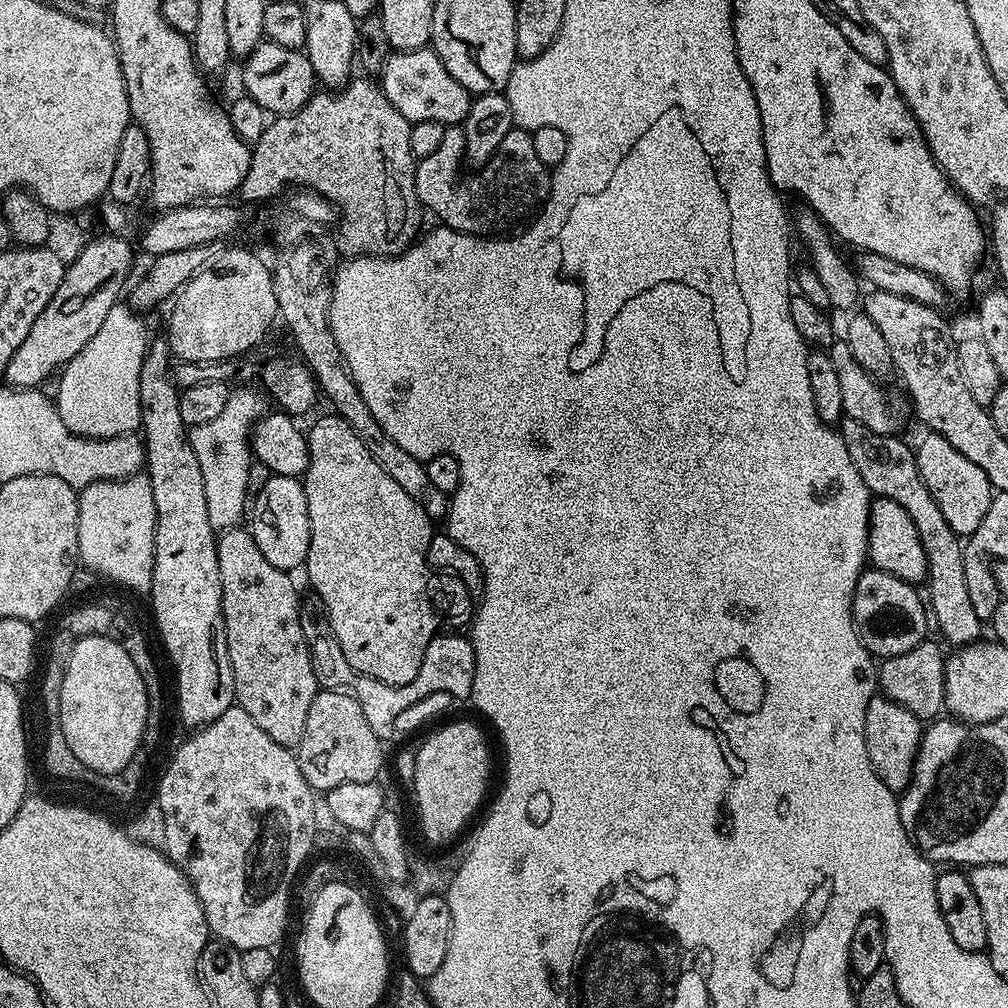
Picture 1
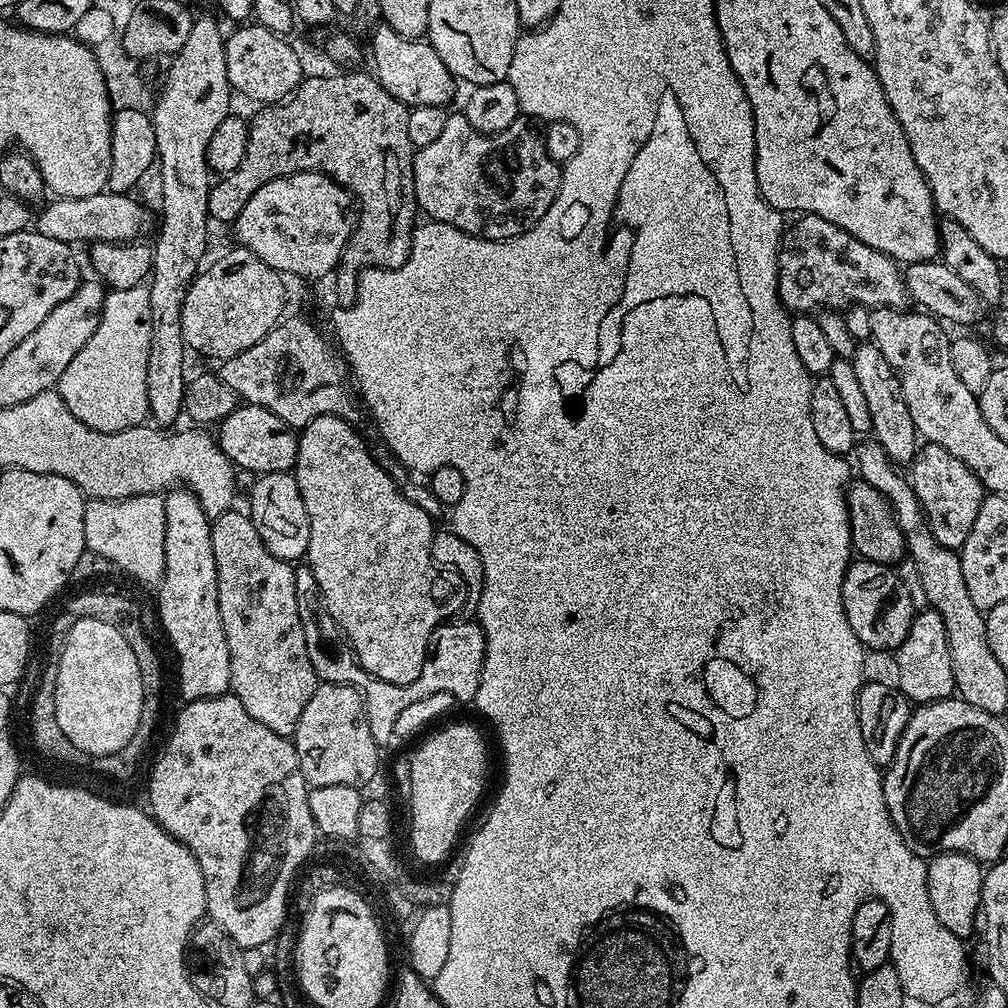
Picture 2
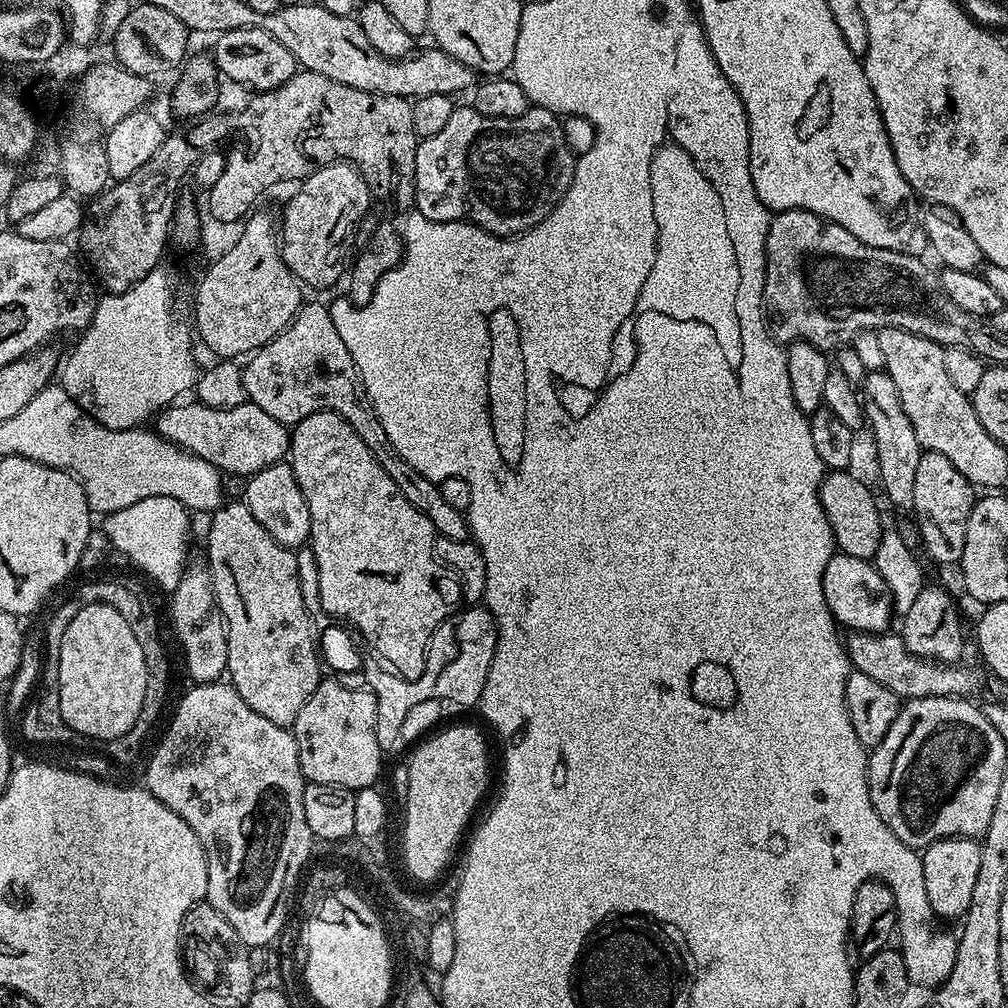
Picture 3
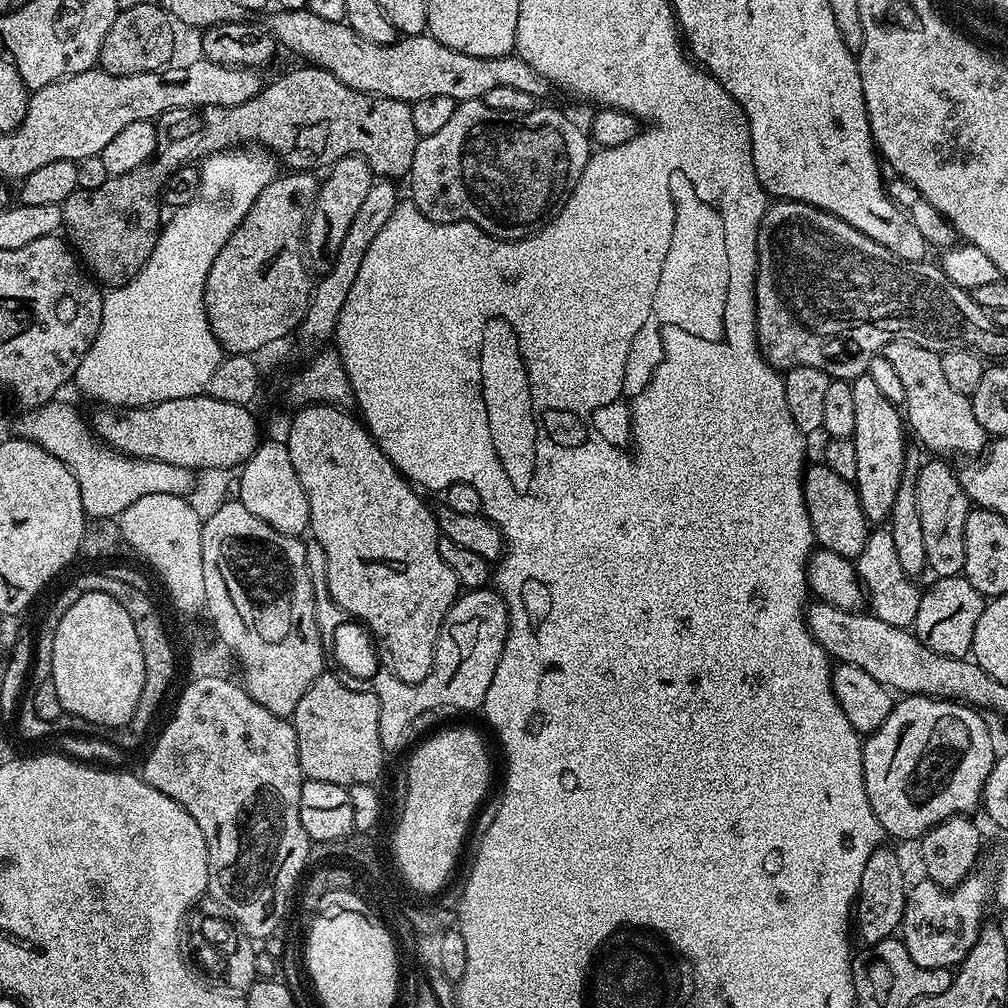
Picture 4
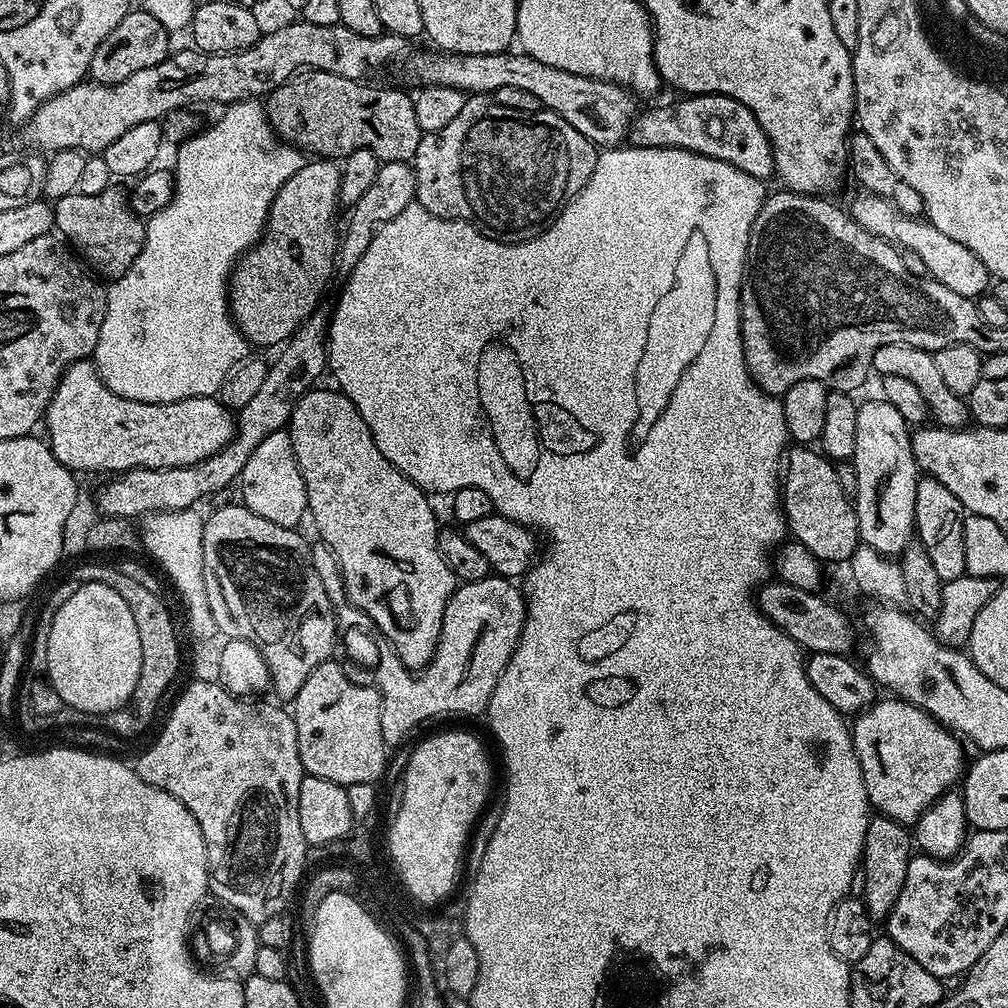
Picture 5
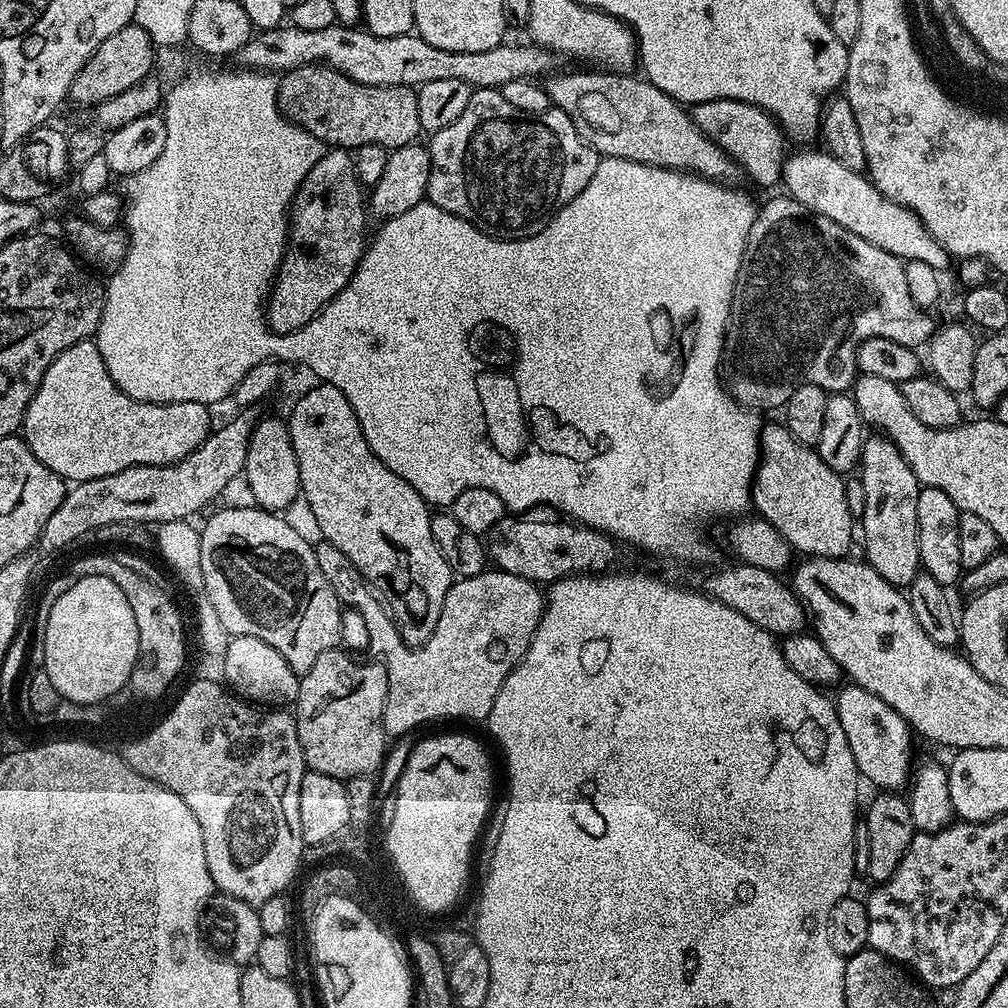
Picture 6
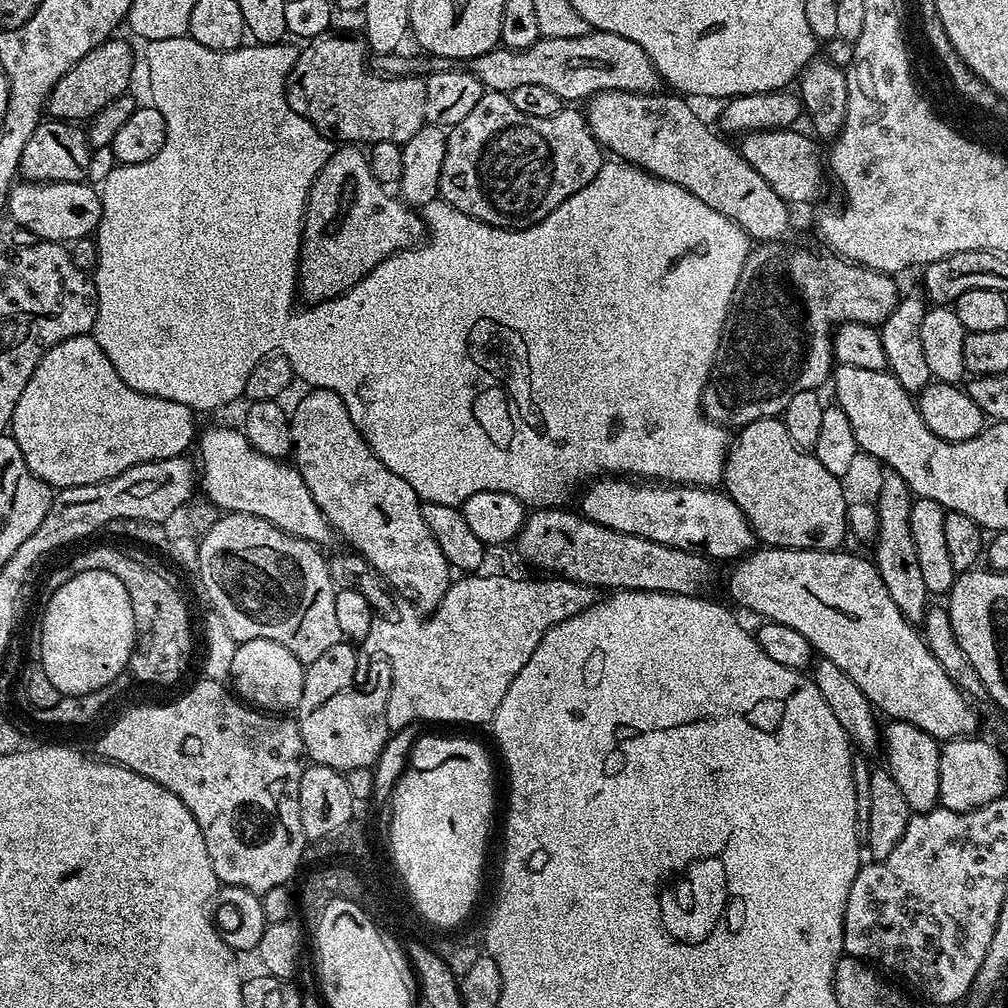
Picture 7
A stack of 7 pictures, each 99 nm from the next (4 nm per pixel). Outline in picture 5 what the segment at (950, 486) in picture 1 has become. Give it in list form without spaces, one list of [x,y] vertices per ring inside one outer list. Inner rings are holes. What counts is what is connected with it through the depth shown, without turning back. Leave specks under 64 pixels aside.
[[[925,475],[916,484],[914,494],[914,518],[916,519],[915,535],[922,546],[926,546],[926,554],[930,557],[934,571],[942,581],[953,580],[966,573],[966,546],[964,545],[964,507],[942,482],[933,476]]]

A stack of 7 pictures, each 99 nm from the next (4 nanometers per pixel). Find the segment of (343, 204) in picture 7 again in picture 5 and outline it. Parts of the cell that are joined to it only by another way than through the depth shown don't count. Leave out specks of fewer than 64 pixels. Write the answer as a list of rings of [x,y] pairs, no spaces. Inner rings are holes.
[[[312,158],[302,166],[302,170],[298,170],[298,174],[290,174],[290,178],[286,178],[286,182],[282,182],[282,186],[278,190],[278,194],[274,194],[274,202],[268,211],[268,223],[264,226],[264,233],[260,235],[260,241],[249,248],[239,260],[232,270],[231,277],[228,282],[228,306],[232,310],[232,319],[236,321],[236,325],[240,327],[240,333],[244,335],[249,345],[256,344],[276,344],[283,345],[291,336],[296,333],[296,327],[303,322],[305,318],[311,316],[313,312],[321,307],[320,299],[324,296],[324,291],[328,288],[328,279],[334,276],[336,267],[336,249],[338,247],[338,224],[336,228],[336,208],[341,207],[340,203],[340,178],[342,168],[339,163],[333,162],[328,158]]]

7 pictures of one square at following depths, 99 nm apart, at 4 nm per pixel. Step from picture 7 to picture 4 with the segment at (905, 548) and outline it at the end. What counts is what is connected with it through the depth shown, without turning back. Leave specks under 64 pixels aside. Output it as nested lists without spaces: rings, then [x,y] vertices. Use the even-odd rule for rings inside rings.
[[[866,374],[858,377],[856,380],[851,381],[852,389],[854,390],[854,434],[850,439],[854,444],[854,450],[857,452],[857,478],[854,481],[856,485],[856,493],[860,495],[860,501],[862,502],[862,510],[866,514],[869,525],[880,526],[885,523],[892,515],[892,507],[894,506],[894,498],[898,494],[898,486],[901,480],[904,478],[906,471],[906,465],[904,465],[904,432],[906,436],[906,424],[902,419],[902,412],[897,405],[890,402],[890,398],[886,398],[886,394],[882,394],[882,390],[878,390],[878,385],[874,383],[874,378],[870,378]]]

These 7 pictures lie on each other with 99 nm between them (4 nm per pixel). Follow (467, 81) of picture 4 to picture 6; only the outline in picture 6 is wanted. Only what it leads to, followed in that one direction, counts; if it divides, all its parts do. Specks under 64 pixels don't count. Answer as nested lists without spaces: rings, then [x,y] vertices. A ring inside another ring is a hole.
[[[592,70],[592,71],[596,71],[596,72],[560,72],[558,73],[559,71],[557,71],[555,74],[549,75],[547,79],[543,81],[543,85],[544,85],[544,89],[546,90],[546,94],[550,98],[552,107],[557,108],[558,110],[562,110],[563,112],[565,112],[565,114],[567,114],[567,116],[574,122],[574,126],[578,130],[578,134],[580,135],[580,137],[584,139],[584,141],[586,141],[586,143],[590,145],[590,147],[592,147],[596,152],[599,152],[601,157],[611,158],[613,160],[629,160],[630,162],[642,162],[643,164],[649,164],[650,166],[658,166],[659,168],[673,168],[675,172],[686,172],[689,174],[695,174],[697,176],[703,176],[704,179],[706,180],[715,180],[717,182],[731,181],[730,179],[731,176],[734,175],[735,172],[738,172],[738,166],[736,165],[736,163],[734,163],[734,161],[732,161],[731,158],[729,158],[729,156],[727,156],[726,153],[722,151],[722,149],[718,147],[717,144],[715,144],[714,141],[711,140],[706,134],[702,134],[702,130],[700,129],[700,127],[696,125],[694,121],[692,121],[689,109],[685,107],[685,105],[679,104],[679,102],[677,102],[677,100],[675,100],[674,98],[670,98],[670,94],[666,94],[662,90],[658,90],[658,86],[654,86],[653,84],[651,84],[647,80],[647,78],[645,78],[643,75],[637,74],[637,76],[628,76],[632,74],[625,74],[623,71],[620,71],[620,70]]]

